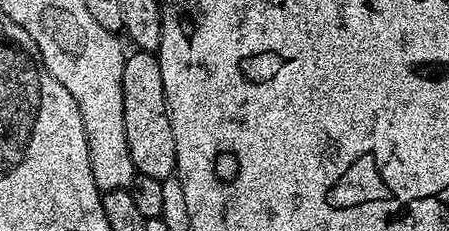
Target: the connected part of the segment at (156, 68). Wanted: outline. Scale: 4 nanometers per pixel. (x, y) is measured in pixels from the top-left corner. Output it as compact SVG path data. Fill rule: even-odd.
M136 49L125 58L122 69L122 93L122 121L126 121L126 145L130 149L130 161L134 161L136 166L136 174L146 174L161 181L173 178L176 173L174 129L168 116L160 61L153 52Z

